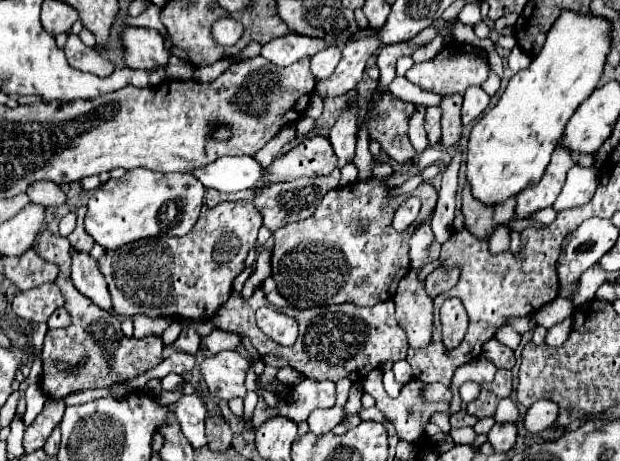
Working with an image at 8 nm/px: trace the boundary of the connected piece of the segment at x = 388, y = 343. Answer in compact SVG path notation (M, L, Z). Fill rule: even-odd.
M256 288L250 298L242 298L242 294L234 290L226 300L226 304L222 304L222 308L218 308L214 318L210 318L210 324L212 328L222 328L228 332L248 336L266 366L274 368L292 366L310 380L338 382L342 378L350 378L352 382L362 382L368 376L368 372L380 368L384 362L388 360L396 362L406 358L408 338L396 322L392 300L386 300L372 308L360 308L356 304L338 304L338 306L298 310L300 336L296 344L290 348L272 342L268 336L260 332L254 320L254 314L260 306L266 306L262 288Z

